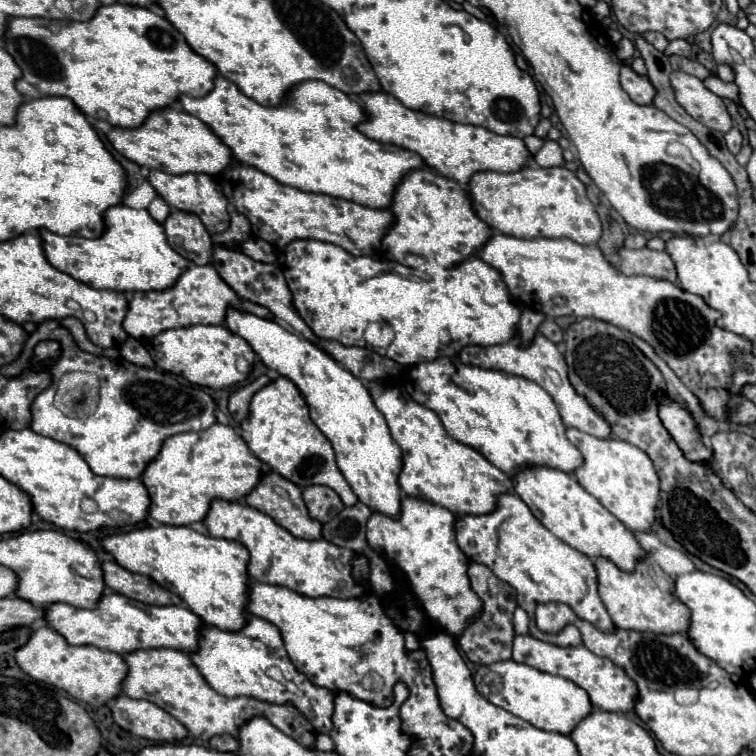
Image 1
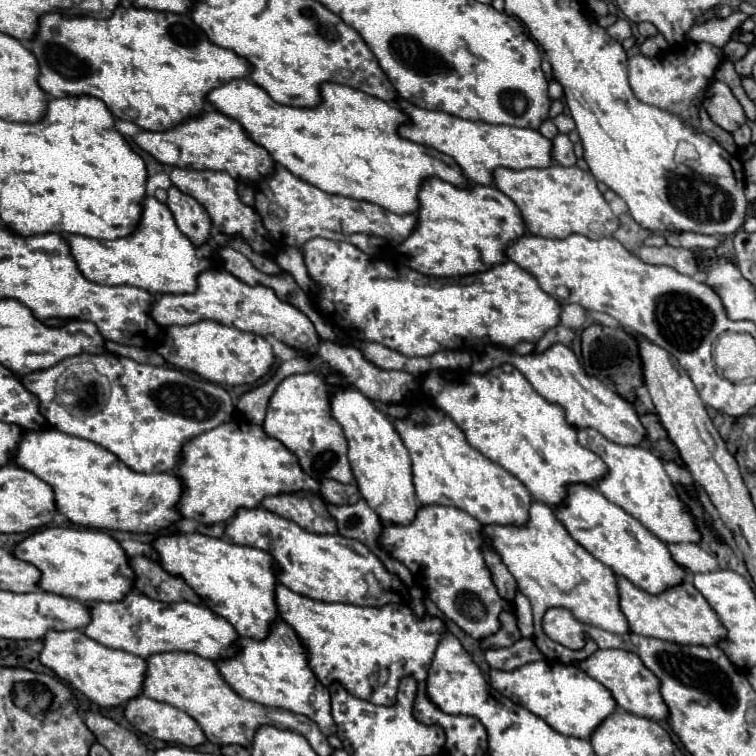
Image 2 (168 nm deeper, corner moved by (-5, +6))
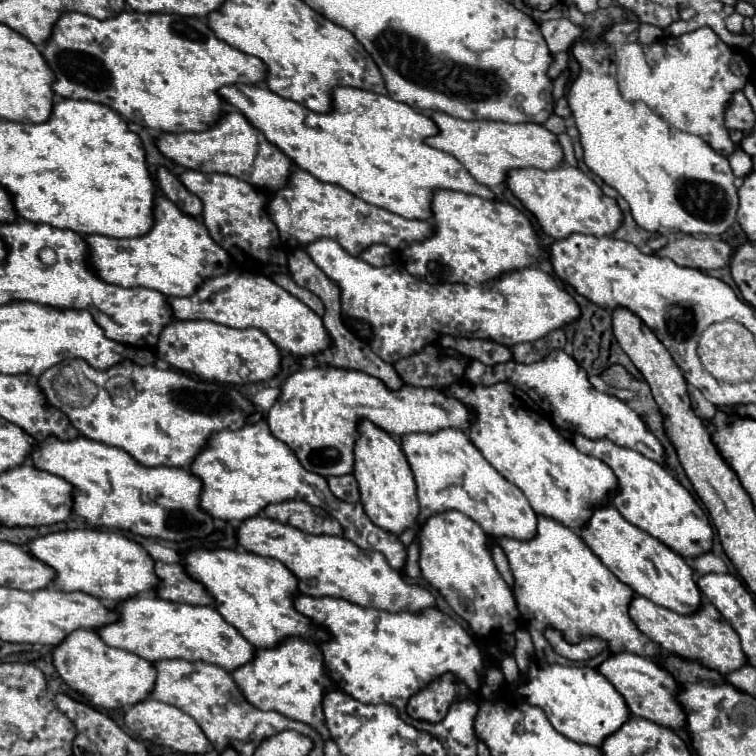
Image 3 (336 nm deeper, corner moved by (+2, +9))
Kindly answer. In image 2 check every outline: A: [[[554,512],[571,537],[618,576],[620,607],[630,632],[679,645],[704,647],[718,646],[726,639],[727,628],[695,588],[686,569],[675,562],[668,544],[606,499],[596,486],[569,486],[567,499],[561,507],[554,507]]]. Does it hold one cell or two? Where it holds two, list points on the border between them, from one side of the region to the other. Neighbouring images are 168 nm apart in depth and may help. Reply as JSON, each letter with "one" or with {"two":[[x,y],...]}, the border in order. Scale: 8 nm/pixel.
{"A":{"two":[[688,576],[679,584],[666,588],[656,594],[640,588],[627,578],[618,577]]}}

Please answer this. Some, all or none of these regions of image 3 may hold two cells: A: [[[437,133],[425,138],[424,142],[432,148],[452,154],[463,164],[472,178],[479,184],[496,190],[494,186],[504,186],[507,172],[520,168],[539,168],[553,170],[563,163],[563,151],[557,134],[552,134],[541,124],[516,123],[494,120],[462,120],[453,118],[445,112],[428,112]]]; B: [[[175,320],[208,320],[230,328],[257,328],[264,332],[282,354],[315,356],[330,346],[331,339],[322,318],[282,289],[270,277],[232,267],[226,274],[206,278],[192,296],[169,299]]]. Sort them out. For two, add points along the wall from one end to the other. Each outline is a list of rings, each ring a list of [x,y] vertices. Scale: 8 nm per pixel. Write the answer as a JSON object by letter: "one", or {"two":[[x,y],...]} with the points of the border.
{"A":"one","B":"one"}

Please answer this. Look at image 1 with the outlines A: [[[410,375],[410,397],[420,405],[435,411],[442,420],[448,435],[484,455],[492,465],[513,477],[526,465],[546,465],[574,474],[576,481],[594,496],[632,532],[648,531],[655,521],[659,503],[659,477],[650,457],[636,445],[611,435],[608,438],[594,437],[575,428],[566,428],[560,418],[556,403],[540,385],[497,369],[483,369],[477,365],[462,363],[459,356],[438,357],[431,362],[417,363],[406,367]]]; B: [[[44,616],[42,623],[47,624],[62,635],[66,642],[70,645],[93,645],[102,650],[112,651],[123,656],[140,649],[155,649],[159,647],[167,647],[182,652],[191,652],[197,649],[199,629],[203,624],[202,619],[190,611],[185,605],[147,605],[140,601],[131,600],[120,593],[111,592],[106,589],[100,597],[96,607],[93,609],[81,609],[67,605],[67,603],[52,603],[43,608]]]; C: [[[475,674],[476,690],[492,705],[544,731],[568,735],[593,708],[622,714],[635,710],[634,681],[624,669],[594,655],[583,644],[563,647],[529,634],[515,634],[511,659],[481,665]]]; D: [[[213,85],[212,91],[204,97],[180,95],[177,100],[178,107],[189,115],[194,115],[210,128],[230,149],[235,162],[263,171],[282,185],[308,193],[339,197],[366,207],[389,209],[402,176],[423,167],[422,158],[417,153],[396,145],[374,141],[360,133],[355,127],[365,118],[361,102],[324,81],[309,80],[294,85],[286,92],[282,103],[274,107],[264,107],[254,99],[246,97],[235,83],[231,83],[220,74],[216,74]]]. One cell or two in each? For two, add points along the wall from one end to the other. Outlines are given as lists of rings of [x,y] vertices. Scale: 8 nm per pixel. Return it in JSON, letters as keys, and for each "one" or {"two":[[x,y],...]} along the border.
{"A":{"two":[[567,428],[565,430],[566,437],[582,457],[581,463],[573,473]]},"B":"one","C":{"two":[[511,659],[517,662],[525,662],[540,670],[571,680],[585,692],[593,707]]},"D":"one"}

